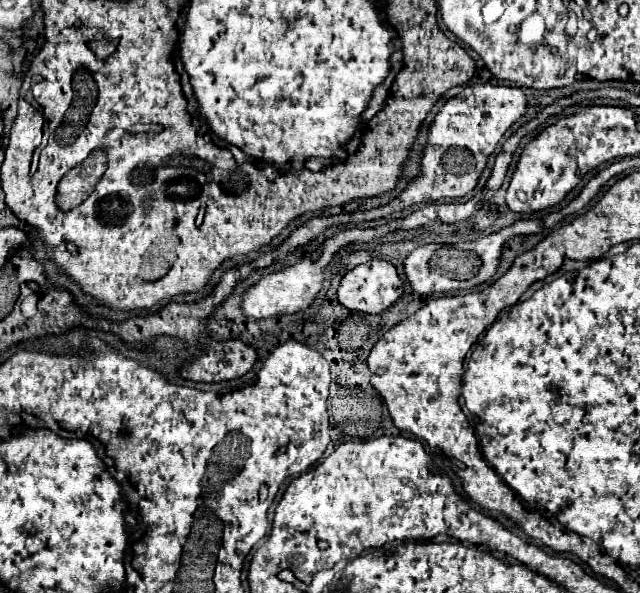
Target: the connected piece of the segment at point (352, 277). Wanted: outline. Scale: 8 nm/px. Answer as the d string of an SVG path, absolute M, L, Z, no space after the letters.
M372 260L368 264L360 264L354 270L346 272L338 288L338 300L342 306L362 314L382 314L392 308L404 294L402 278L396 274L396 268L384 260Z

